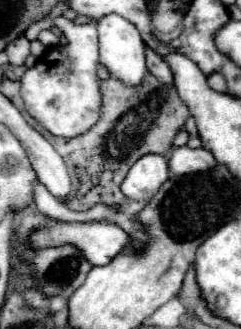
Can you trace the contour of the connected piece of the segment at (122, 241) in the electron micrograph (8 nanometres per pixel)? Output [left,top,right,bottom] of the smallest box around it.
[30,221,140,265]

